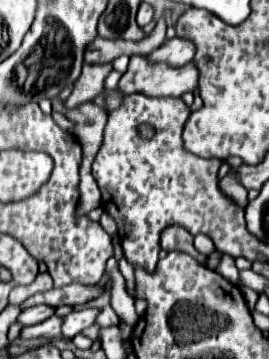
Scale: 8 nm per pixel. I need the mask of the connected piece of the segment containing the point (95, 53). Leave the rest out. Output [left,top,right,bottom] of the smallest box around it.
[86,17,166,65]

